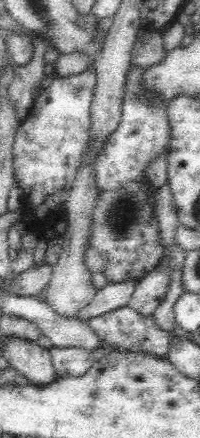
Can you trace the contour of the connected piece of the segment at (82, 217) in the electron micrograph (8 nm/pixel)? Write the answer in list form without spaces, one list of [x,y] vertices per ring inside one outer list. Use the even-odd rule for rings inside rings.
[[[84,166],[78,176],[75,178],[74,188],[68,196],[65,209],[65,222],[67,227],[65,233],[62,234],[64,243],[62,254],[58,263],[52,268],[52,276],[44,294],[44,300],[48,306],[52,307],[58,315],[66,318],[77,318],[77,314],[84,307],[88,306],[97,293],[96,287],[90,279],[91,273],[83,263],[84,242],[88,240],[88,226],[93,224],[93,210],[97,204],[97,190],[95,178],[93,176],[93,168]]]

